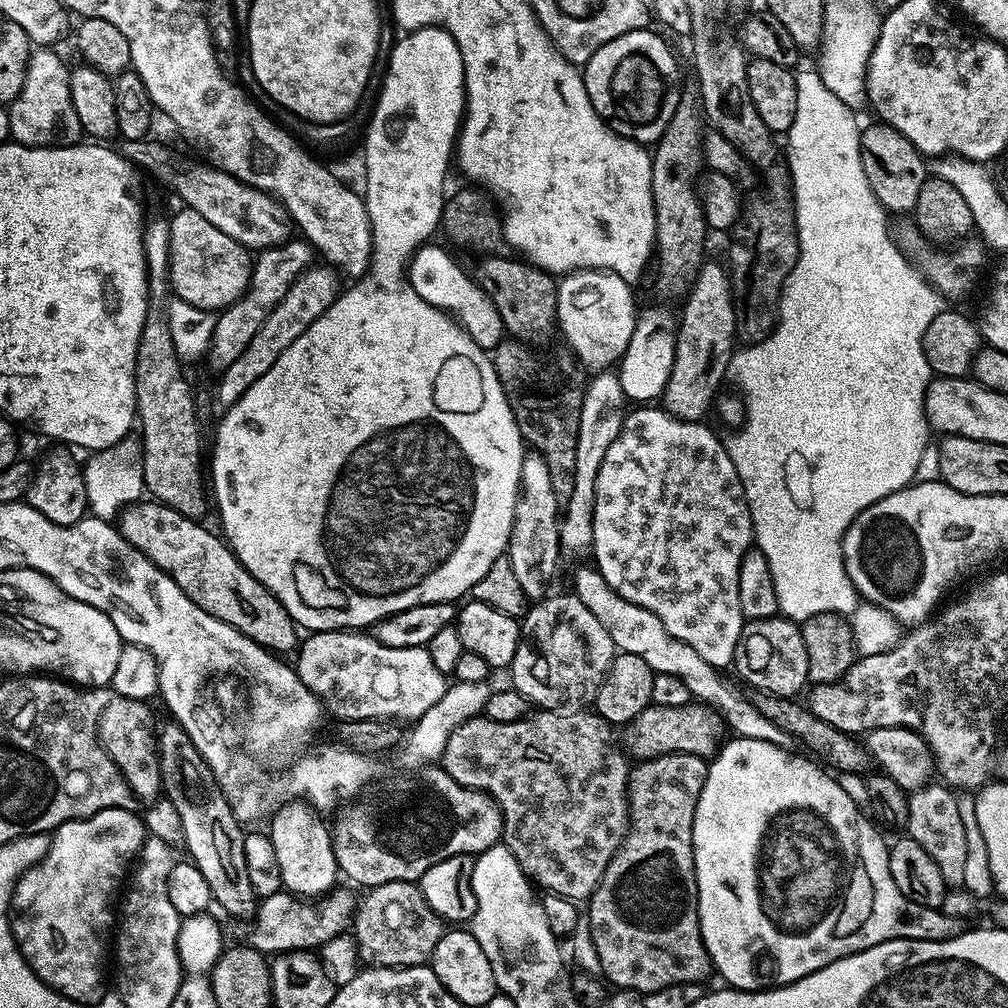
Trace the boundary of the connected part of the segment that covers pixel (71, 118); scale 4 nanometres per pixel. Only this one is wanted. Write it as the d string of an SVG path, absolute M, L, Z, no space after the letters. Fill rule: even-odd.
M37 47L29 55L24 85L8 108L11 139L15 143L29 144L31 148L61 148L81 143L78 110L74 110L74 98L70 98L69 71L69 65L64 65L63 58L51 47Z

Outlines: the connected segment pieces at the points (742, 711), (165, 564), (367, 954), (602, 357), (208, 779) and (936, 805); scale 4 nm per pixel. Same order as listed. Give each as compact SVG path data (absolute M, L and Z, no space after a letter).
M595 567L580 568L576 572L576 588L574 595L580 599L582 606L606 626L606 634L610 634L613 644L616 645L620 652L629 652L638 654L646 666L650 666L653 673L661 672L662 674L674 674L681 682L692 691L693 697L701 704L707 704L709 708L716 709L720 714L720 719L724 721L729 729L732 728L737 737L741 740L765 740L779 748L791 749L794 741L778 726L774 726L768 718L762 718L758 710L749 703L747 697L743 694L736 694L719 676L718 669L710 666L694 646L686 646L686 642L678 642L662 626L662 622L654 614L642 606L638 606L622 598L616 591L609 586L606 578L596 571Z
M159 502L128 505L118 517L120 532L154 566L158 566L206 614L234 626L246 638L260 644L273 654L295 653L298 648L297 625L285 608L276 601L276 595L258 582L240 565L240 560L223 539L204 530L200 520L178 514Z
M411 880L386 882L379 884L377 888L367 889L363 894L364 900L362 896L354 913L356 949L360 951L361 961L377 968L413 968L416 964L427 965L431 961L434 946L438 946L444 936L446 924L426 902L419 883Z
M595 268L565 275L557 283L556 322L559 335L564 335L565 342L572 347L581 366L589 368L589 373L611 369L624 357L626 346L630 346L630 334L634 334L638 319L632 288L629 281L618 278L613 272Z
M175 722L161 727L158 732L158 755L160 758L160 783L163 795L178 810L182 817L182 834L184 835L183 847L188 848L191 863L202 870L202 878L206 878L206 886L210 886L215 907L220 907L228 916L237 916L244 920L255 917L258 907L258 897L254 886L250 886L250 874L246 871L246 854L244 853L244 838L246 835L241 821L237 820L228 800L224 796L224 788L218 781L216 775L210 770L206 758L202 758L200 751L194 746L190 734Z
M932 787L919 788L908 796L906 832L914 842L918 842L918 846L922 846L922 850L926 850L926 854L930 854L930 858L934 858L934 866L938 866L942 873L944 884L960 888L965 877L966 839L956 796L949 787Z

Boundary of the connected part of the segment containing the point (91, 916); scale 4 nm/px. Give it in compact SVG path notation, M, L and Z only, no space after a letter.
M103 808L101 812L95 812L93 816L84 816L79 820L67 820L64 825L57 828L52 836L50 850L39 864L33 866L25 876L16 884L12 892L12 907L10 909L10 919L12 921L12 937L16 939L16 944L20 948L20 953L24 955L25 962L34 970L34 974L44 984L50 985L55 992L61 992L66 998L77 1000L81 1006L95 1006L101 998L106 995L104 988L104 951L109 951L110 937L113 935L112 924L112 899L116 896L116 891L120 888L120 883L129 875L128 867L134 864L139 857L140 849L144 846L146 839L146 829L143 819L130 808Z

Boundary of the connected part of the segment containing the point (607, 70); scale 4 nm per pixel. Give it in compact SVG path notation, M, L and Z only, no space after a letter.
M639 28L606 42L582 68L586 94L590 94L590 102L597 114L618 135L625 136L628 140L635 140L641 146L655 145L666 130L670 118L674 118L674 110L682 102L680 68L676 65L676 56L668 49L667 42L652 31L648 28Z

